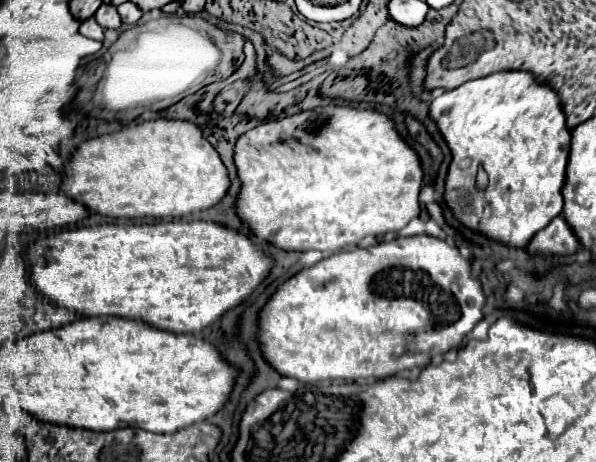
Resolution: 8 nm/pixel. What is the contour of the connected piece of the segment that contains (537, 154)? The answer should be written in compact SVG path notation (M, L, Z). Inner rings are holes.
M498 72L470 80L434 98L430 104L430 118L436 122L442 140L450 148L452 162L446 174L444 204L460 224L510 248L524 248L538 230L548 226L548 222L562 212L560 192L566 178L570 130L566 128L560 100L552 88L536 84L528 72ZM478 168L488 174L488 186L482 192L476 188Z

